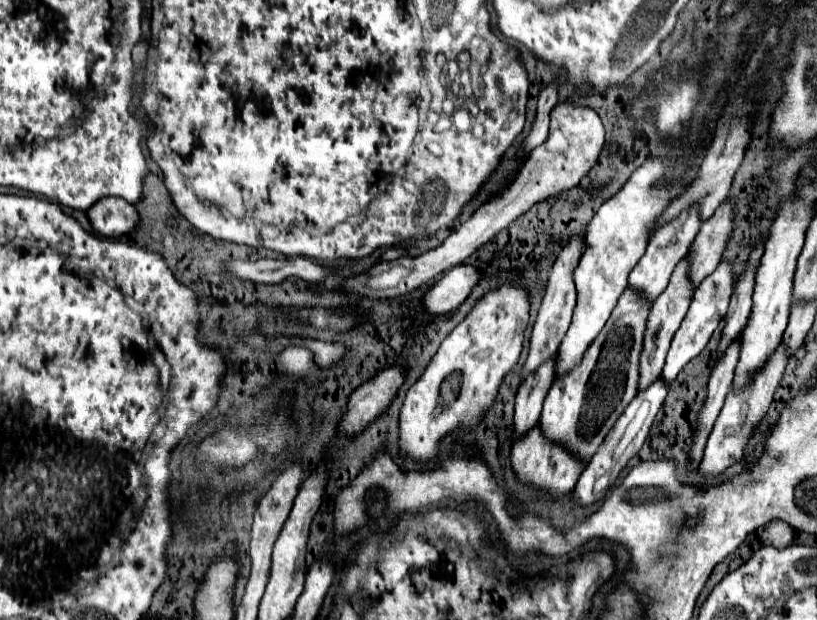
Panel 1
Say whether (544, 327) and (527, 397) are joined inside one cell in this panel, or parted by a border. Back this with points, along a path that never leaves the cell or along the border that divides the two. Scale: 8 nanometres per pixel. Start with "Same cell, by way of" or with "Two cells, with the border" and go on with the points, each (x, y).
Two cells, with the border (521, 380), (528, 377), (544, 361), (547, 361), (554, 353), (557, 353)

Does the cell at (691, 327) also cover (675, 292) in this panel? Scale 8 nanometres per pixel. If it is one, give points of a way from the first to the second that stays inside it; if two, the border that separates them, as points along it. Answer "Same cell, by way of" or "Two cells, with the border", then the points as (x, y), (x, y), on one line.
Two cells, with the border (661, 376), (672, 339), (680, 328), (684, 317), (686, 317), (686, 313), (689, 311), (690, 303), (694, 296), (694, 289)

